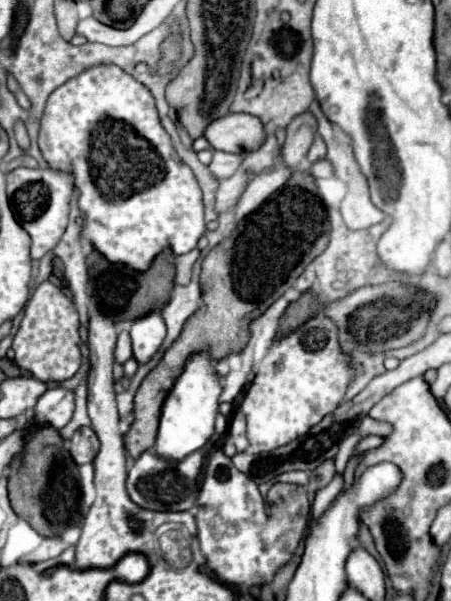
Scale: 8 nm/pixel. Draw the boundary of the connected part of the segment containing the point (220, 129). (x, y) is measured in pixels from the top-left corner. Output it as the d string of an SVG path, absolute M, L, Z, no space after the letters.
M225 114L207 124L203 136L213 150L223 152L257 150L265 140L259 118L253 118L251 114Z

